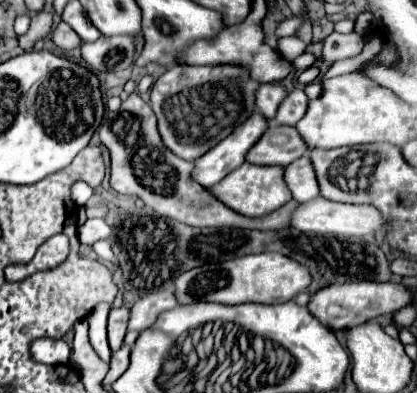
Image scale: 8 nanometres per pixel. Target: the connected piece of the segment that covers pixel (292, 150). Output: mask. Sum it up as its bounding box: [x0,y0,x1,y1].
[246,124,306,166]

